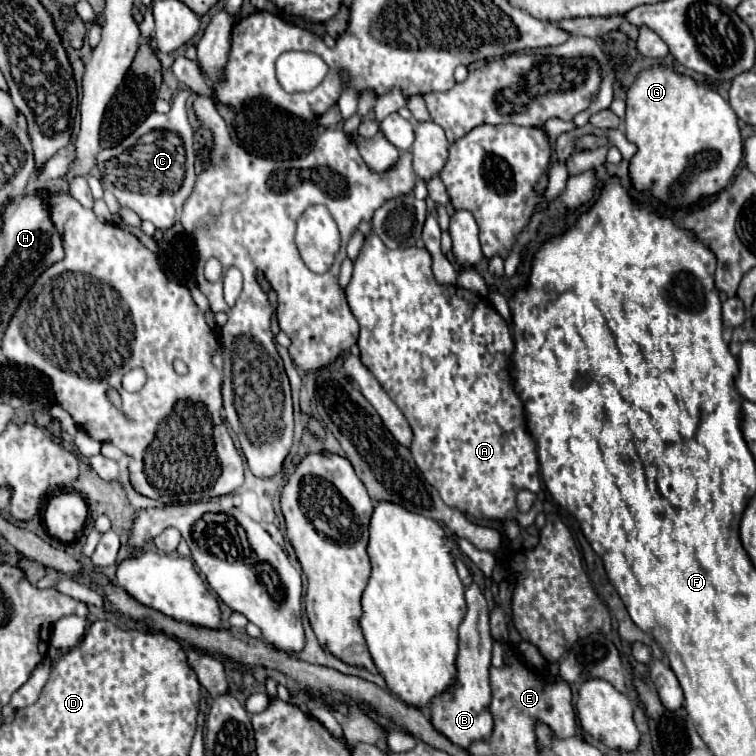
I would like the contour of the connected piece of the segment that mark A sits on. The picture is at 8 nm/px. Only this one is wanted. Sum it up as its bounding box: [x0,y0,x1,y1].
[345,233,541,529]

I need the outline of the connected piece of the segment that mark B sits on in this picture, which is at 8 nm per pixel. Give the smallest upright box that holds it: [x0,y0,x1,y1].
[429,581,493,747]

